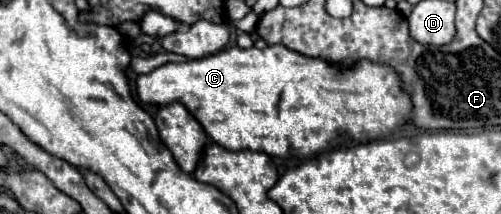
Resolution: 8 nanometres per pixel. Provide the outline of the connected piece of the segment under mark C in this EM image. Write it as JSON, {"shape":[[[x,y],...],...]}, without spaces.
{"shape":[[[275,44],[275,46],[267,46],[265,50],[259,50],[259,48],[227,48],[227,50],[221,50],[213,56],[207,56],[207,58],[201,58],[201,60],[189,60],[189,62],[169,62],[169,64],[163,64],[159,68],[155,68],[153,72],[149,74],[141,74],[137,78],[137,92],[139,92],[139,98],[141,102],[147,102],[147,104],[171,104],[171,102],[181,102],[203,126],[203,130],[223,148],[227,150],[253,150],[253,152],[265,152],[269,156],[277,156],[277,158],[307,158],[307,156],[313,156],[321,150],[327,150],[331,146],[341,146],[345,142],[369,142],[369,140],[379,140],[379,138],[385,138],[385,136],[391,136],[395,132],[395,126],[405,126],[409,124],[409,114],[411,114],[411,108],[413,104],[409,102],[409,94],[405,94],[405,90],[401,90],[401,74],[397,74],[397,70],[393,70],[391,66],[385,66],[385,64],[377,64],[377,62],[371,62],[371,60],[359,60],[355,62],[353,66],[343,66],[343,64],[333,64],[329,60],[323,60],[323,58],[309,58],[305,54],[299,54],[295,50],[289,50],[281,44]]]}

